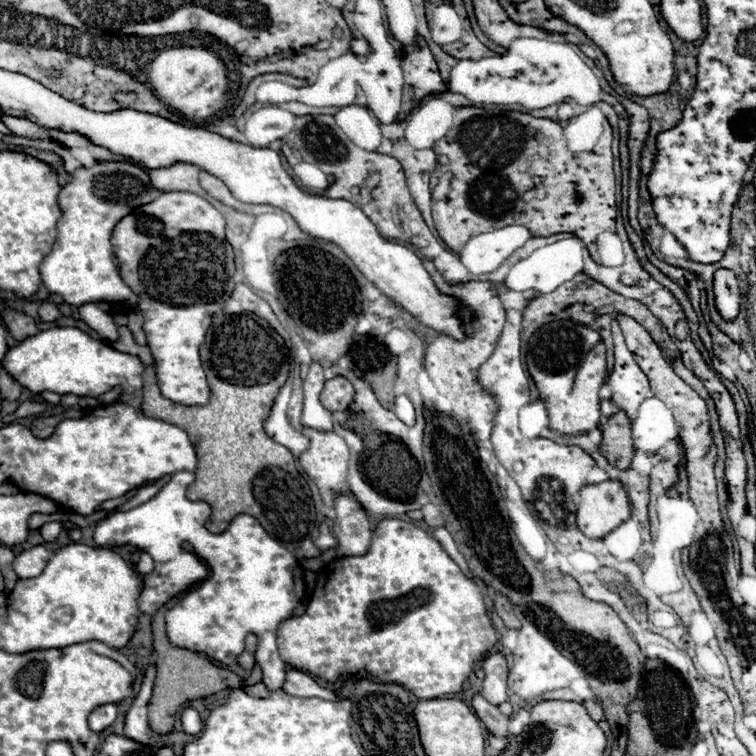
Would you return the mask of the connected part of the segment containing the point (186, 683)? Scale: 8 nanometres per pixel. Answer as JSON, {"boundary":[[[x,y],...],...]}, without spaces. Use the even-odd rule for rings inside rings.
{"boundary":[[[168,606],[160,608],[160,612],[156,612],[152,616],[152,636],[154,636],[154,652],[156,652],[156,678],[154,678],[154,692],[152,692],[150,706],[148,706],[148,722],[150,722],[150,728],[156,734],[172,732],[172,718],[176,716],[176,712],[186,702],[216,694],[218,690],[240,688],[240,678],[232,670],[218,666],[218,684],[216,684],[216,664],[212,660],[208,660],[206,656],[200,656],[196,652],[176,648],[168,642],[166,628],[164,628],[166,610],[168,610]]]}

